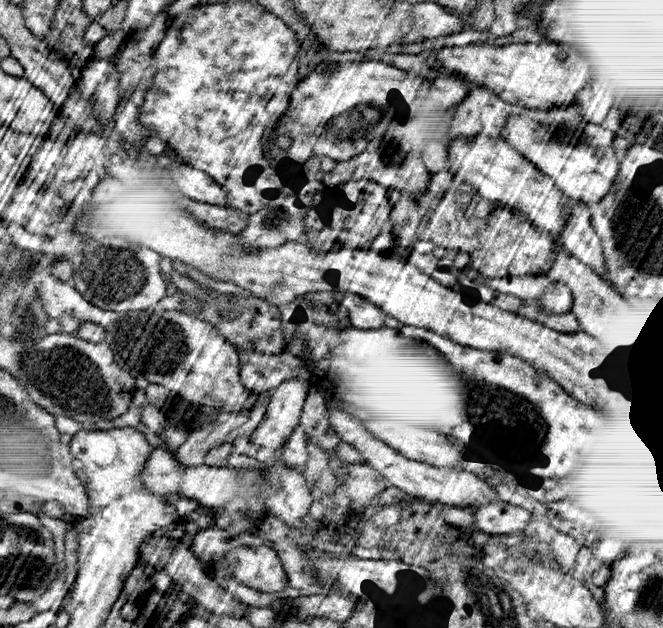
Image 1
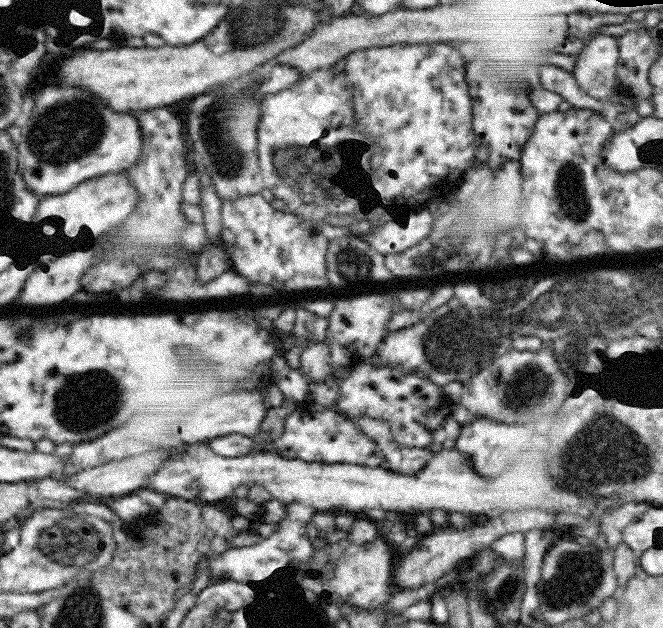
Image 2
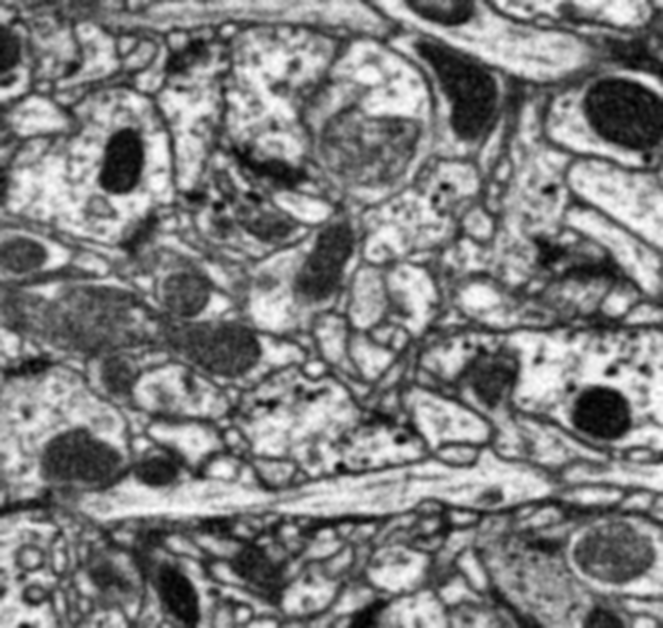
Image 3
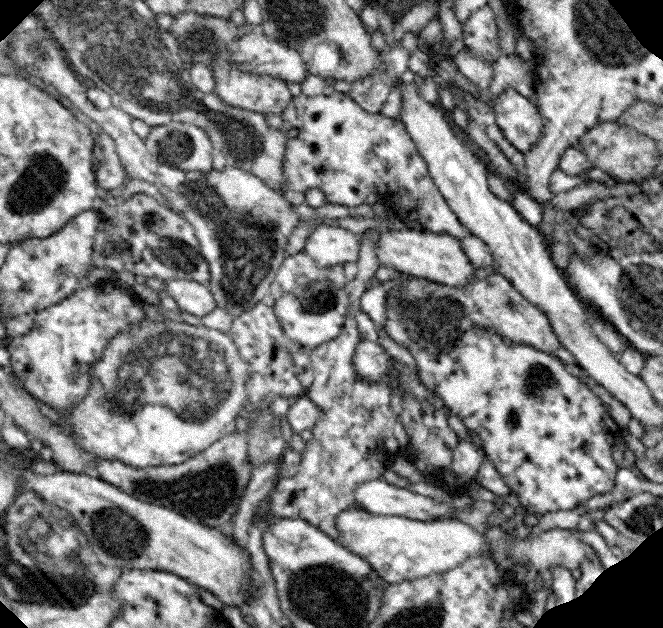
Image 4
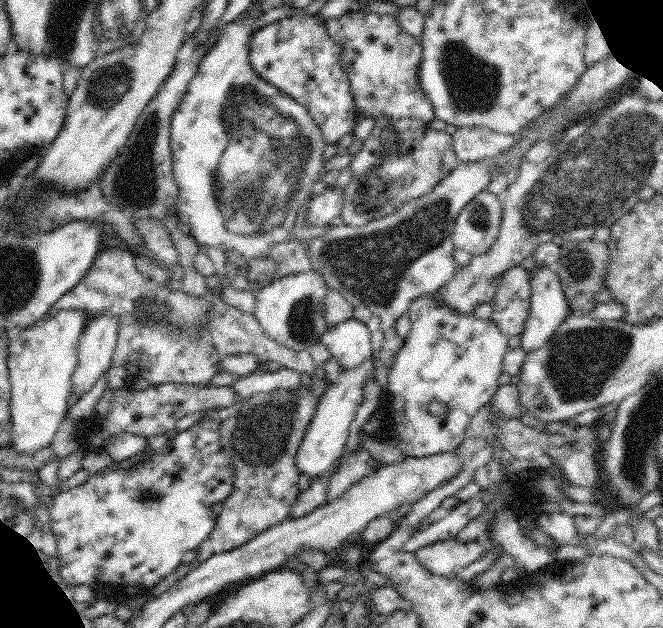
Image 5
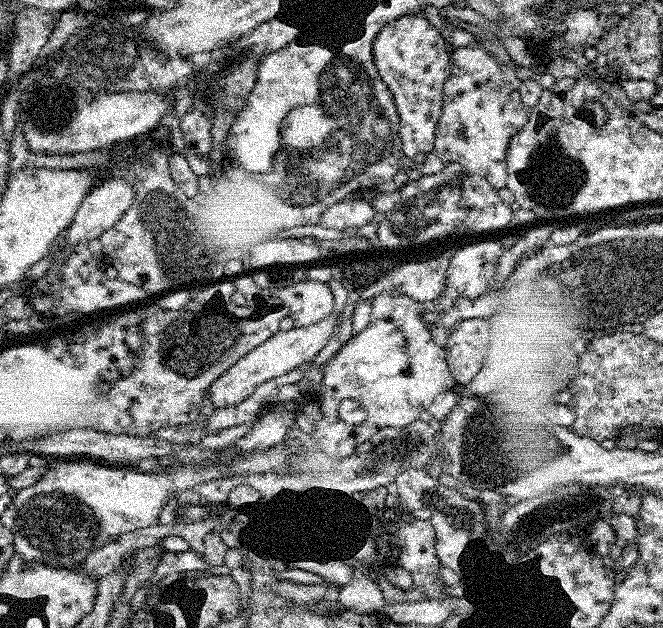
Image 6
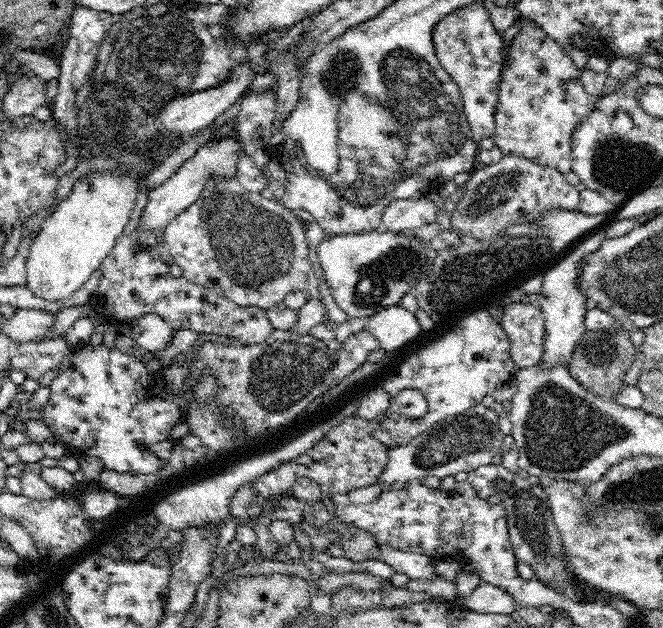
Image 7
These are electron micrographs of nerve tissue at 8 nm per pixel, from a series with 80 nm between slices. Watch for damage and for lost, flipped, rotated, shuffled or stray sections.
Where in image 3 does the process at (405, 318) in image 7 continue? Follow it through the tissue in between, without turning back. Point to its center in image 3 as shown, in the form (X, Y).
(372, 362)

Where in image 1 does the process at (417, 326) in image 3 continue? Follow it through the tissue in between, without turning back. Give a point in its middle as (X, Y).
(365, 314)

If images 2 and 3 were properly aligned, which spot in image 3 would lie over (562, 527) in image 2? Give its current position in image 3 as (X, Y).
(124, 529)

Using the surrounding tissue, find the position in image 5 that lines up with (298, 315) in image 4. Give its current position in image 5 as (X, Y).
(289, 305)

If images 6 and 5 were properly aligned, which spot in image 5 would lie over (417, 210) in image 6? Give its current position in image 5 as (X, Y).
(371, 177)

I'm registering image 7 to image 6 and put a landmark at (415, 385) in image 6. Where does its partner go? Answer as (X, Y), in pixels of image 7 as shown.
(474, 376)

